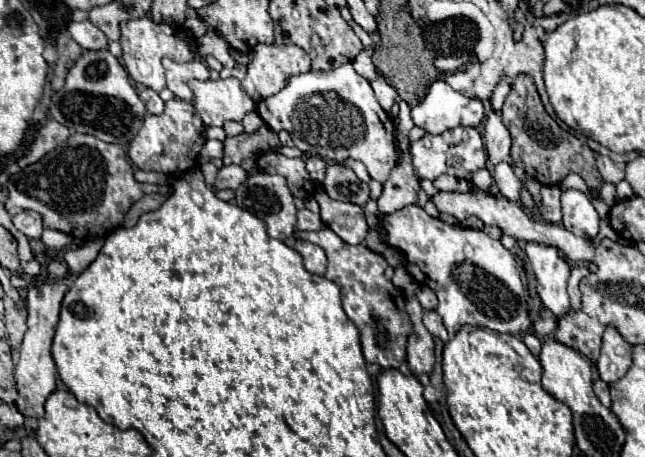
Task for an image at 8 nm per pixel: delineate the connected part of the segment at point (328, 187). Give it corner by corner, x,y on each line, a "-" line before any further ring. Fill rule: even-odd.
333,165
327,167
327,177
323,181
325,193
337,201
349,201
355,205
365,205
369,197
369,185
363,183
351,169

